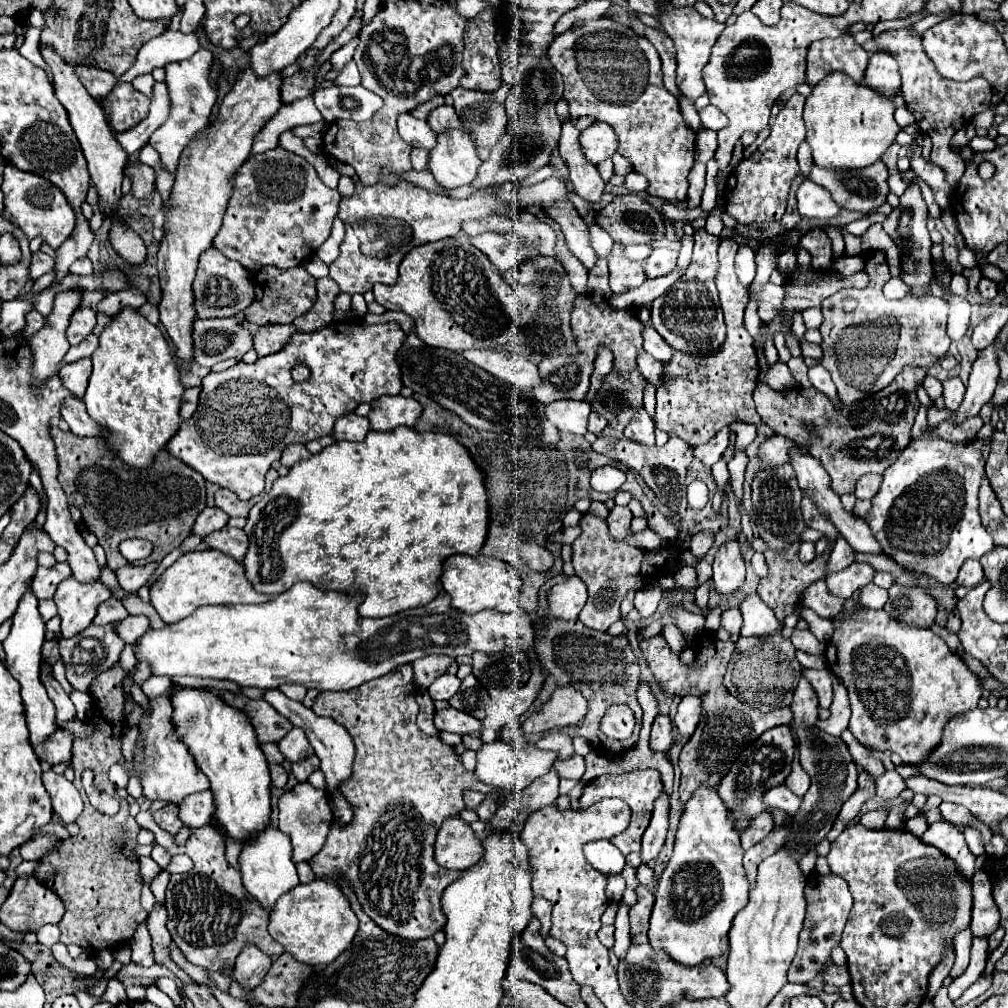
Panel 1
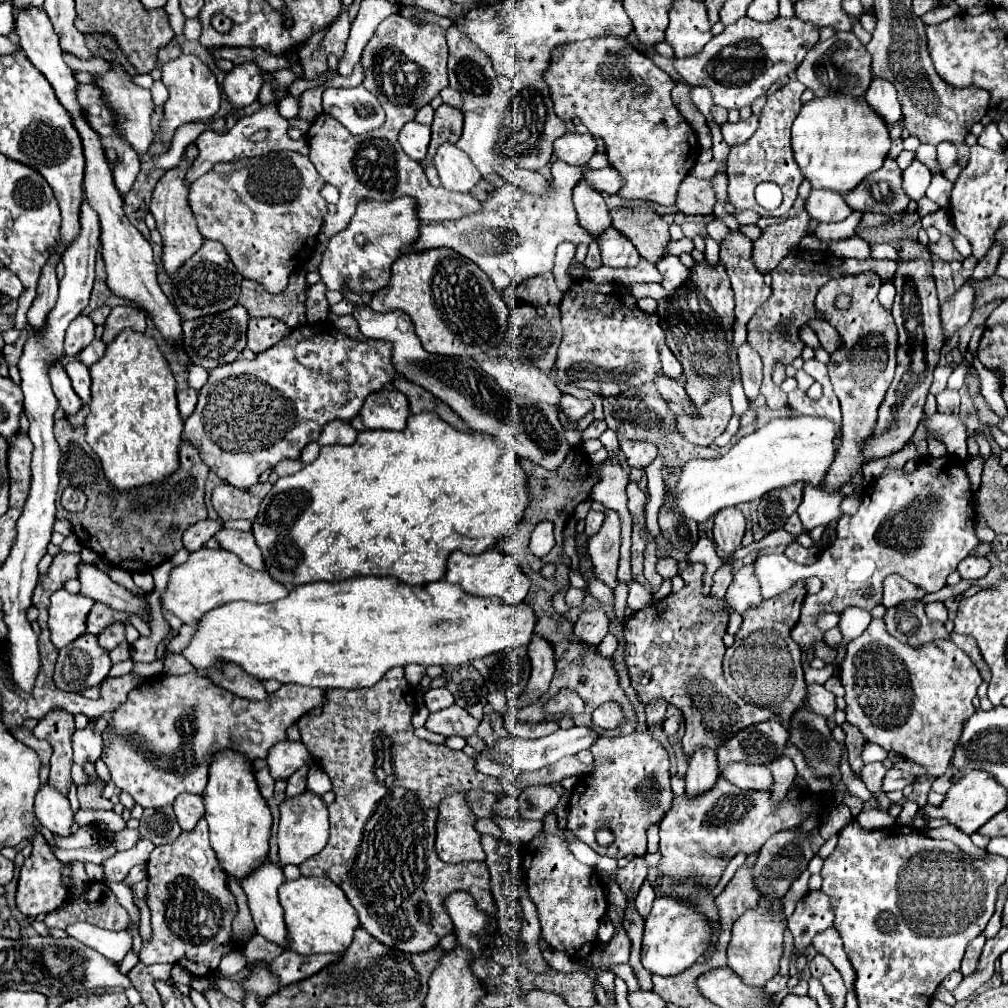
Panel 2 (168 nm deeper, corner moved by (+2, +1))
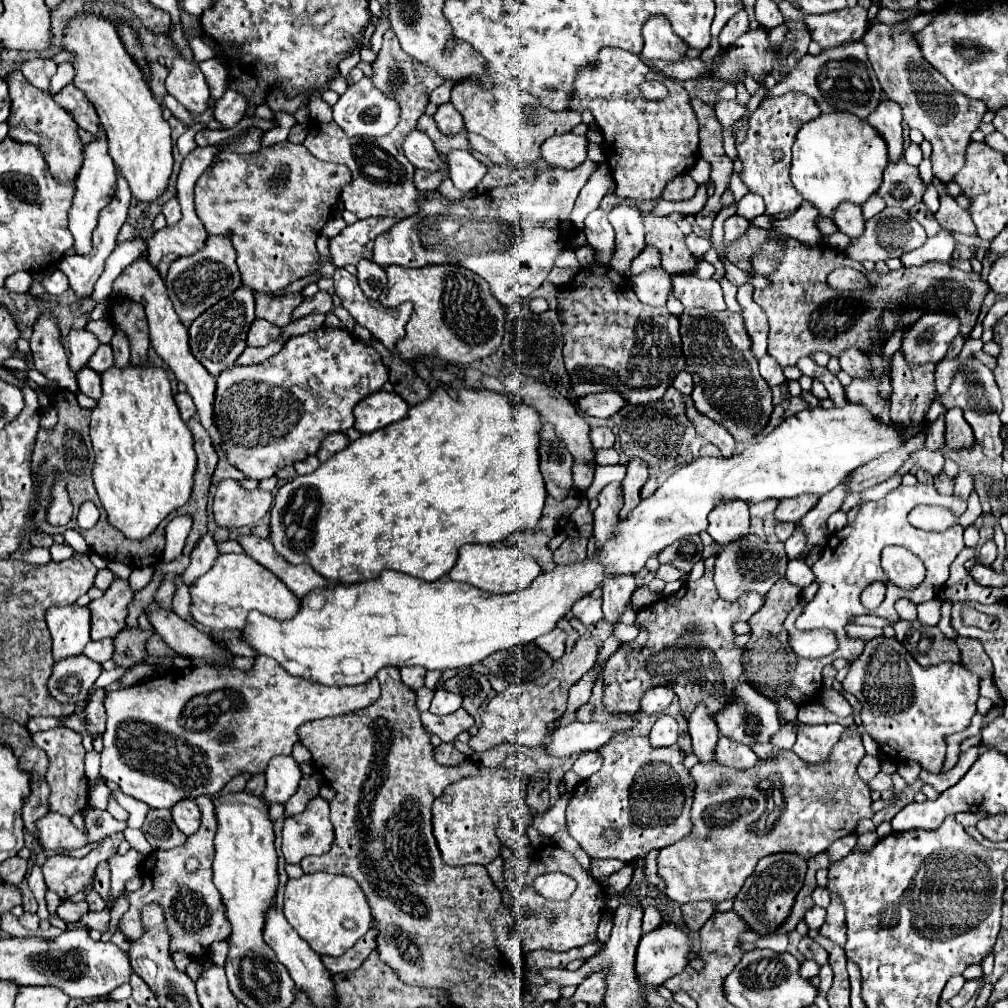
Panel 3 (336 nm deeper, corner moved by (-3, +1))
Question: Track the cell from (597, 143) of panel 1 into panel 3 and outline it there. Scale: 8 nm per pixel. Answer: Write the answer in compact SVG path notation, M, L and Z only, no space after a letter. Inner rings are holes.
M560 134L560 136L550 136L540 152L542 158L556 168L576 168L586 160L586 138L576 136L576 134Z

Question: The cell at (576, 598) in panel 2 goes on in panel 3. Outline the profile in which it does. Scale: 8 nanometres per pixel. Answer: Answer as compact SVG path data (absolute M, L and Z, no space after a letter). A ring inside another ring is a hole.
M584 596L572 606L574 618L578 618L584 626L592 626L602 620L602 600L596 600L592 596Z

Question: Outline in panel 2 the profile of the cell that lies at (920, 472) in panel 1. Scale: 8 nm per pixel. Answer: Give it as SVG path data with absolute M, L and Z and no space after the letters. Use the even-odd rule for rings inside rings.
M927 456L921 460L921 464L913 472L905 472L905 468L885 468L883 474L869 484L863 494L861 494L861 506L857 514L849 518L841 518L837 522L837 540L831 544L827 550L831 558L817 560L811 566L797 566L793 560L783 556L781 552L759 552L757 554L757 564L755 564L755 574L761 584L761 596L771 598L779 594L781 590L793 586L793 582L809 576L819 576L823 580L823 590L807 596L805 604L801 608L801 620L793 628L791 636L797 644L811 648L815 646L815 640L823 640L823 632L815 626L815 616L821 612L843 612L847 606L861 606L871 610L881 602L881 588L883 580L887 574L901 574L905 580L913 582L917 588L923 588L925 592L937 592L941 590L947 582L947 576L957 568L957 564L967 558L979 544L981 540L977 538L975 532L975 500L969 484L969 476L965 472L965 466L953 458L953 456L943 456L943 458L931 458Z

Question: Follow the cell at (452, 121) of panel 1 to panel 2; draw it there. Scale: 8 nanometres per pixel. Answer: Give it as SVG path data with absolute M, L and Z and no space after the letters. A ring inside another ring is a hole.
M441 104L437 110L435 110L435 120L431 124L431 144L429 144L429 156L425 162L421 164L431 164L431 156L433 152L443 144L443 142L457 142L463 134L463 112L453 108L453 106L447 106L447 104Z

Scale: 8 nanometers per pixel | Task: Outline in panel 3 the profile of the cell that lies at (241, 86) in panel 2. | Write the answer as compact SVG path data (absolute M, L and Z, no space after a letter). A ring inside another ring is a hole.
M226 92L214 104L212 114L214 114L214 118L216 118L216 122L220 124L222 130L230 130L230 128L234 128L242 120L246 108L248 108L246 100L242 96L238 96L238 92Z

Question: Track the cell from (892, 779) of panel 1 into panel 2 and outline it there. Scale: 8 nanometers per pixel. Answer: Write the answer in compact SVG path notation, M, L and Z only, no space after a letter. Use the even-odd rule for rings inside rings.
M873 762L873 764L865 764L863 770L859 772L859 776L861 776L861 780L867 784L867 788L869 788L873 794L877 794L877 792L881 792L885 772L887 772L887 768L885 768L881 762Z

